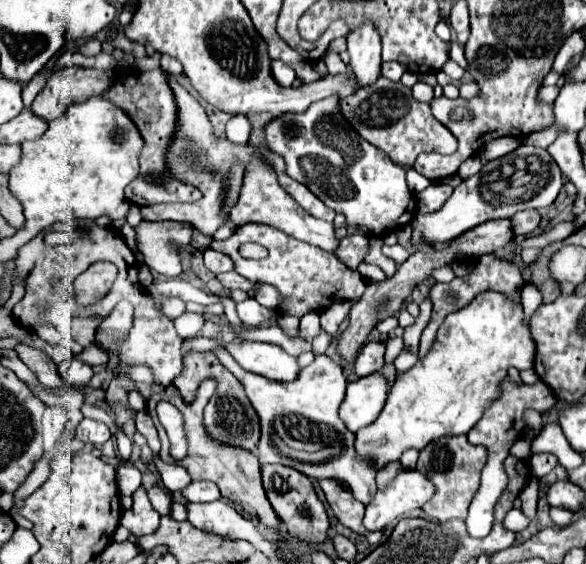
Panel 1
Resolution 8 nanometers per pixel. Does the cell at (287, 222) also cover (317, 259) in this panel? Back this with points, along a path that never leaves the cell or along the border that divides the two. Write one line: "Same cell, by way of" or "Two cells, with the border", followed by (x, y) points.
Two cells, with the border (236, 227), (242, 227), (249, 223), (268, 225), (299, 241), (316, 245), (326, 252), (334, 253)

